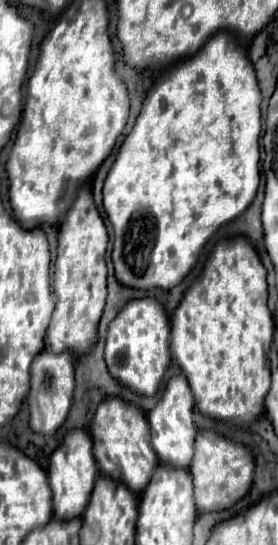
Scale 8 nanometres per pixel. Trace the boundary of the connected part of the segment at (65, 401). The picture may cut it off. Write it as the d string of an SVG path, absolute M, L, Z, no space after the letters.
M41 351L35 357L35 361L31 365L31 393L27 399L29 401L29 427L33 433L51 437L57 433L57 429L67 419L69 407L71 407L71 397L73 397L73 387L75 387L75 379L73 379L75 365L73 363L75 361L69 353L55 355L51 351Z

